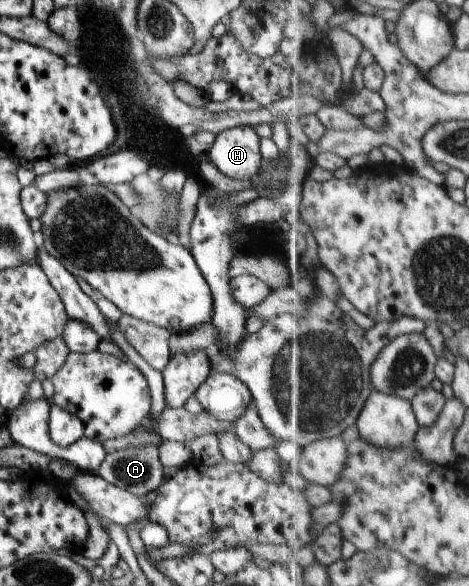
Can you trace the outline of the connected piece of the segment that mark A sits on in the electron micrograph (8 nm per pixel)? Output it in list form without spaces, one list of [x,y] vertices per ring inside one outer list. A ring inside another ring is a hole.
[[[143,446],[143,448],[126,448],[115,450],[106,454],[105,460],[99,465],[97,474],[101,475],[107,482],[131,492],[133,496],[145,497],[148,492],[158,489],[165,476],[163,465],[159,460],[158,448],[155,446]]]

